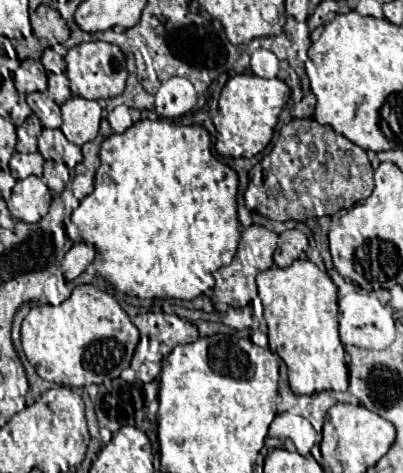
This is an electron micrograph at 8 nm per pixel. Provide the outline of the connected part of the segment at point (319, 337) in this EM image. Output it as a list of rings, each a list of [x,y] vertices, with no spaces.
[[[296,260],[288,268],[272,266],[256,276],[258,296],[252,301],[256,319],[266,321],[270,350],[276,352],[288,366],[290,390],[294,394],[314,394],[322,390],[348,390],[346,350],[338,336],[338,296],[332,278],[310,260]]]

